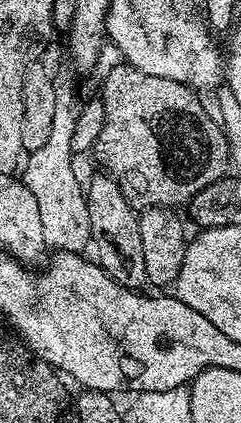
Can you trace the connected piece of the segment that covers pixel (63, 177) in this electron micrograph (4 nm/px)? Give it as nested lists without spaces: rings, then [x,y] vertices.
[[[56,80],[55,90],[57,111],[53,113],[53,131],[49,131],[49,139],[45,141],[44,146],[37,147],[37,151],[33,151],[26,158],[21,169],[21,179],[33,193],[33,199],[37,199],[37,207],[41,210],[41,231],[48,246],[55,251],[82,254],[83,248],[88,248],[91,228],[85,185],[84,182],[79,182],[79,177],[75,174],[70,149],[70,140],[75,120],[79,117],[80,106],[75,103],[75,89],[69,82]]]

